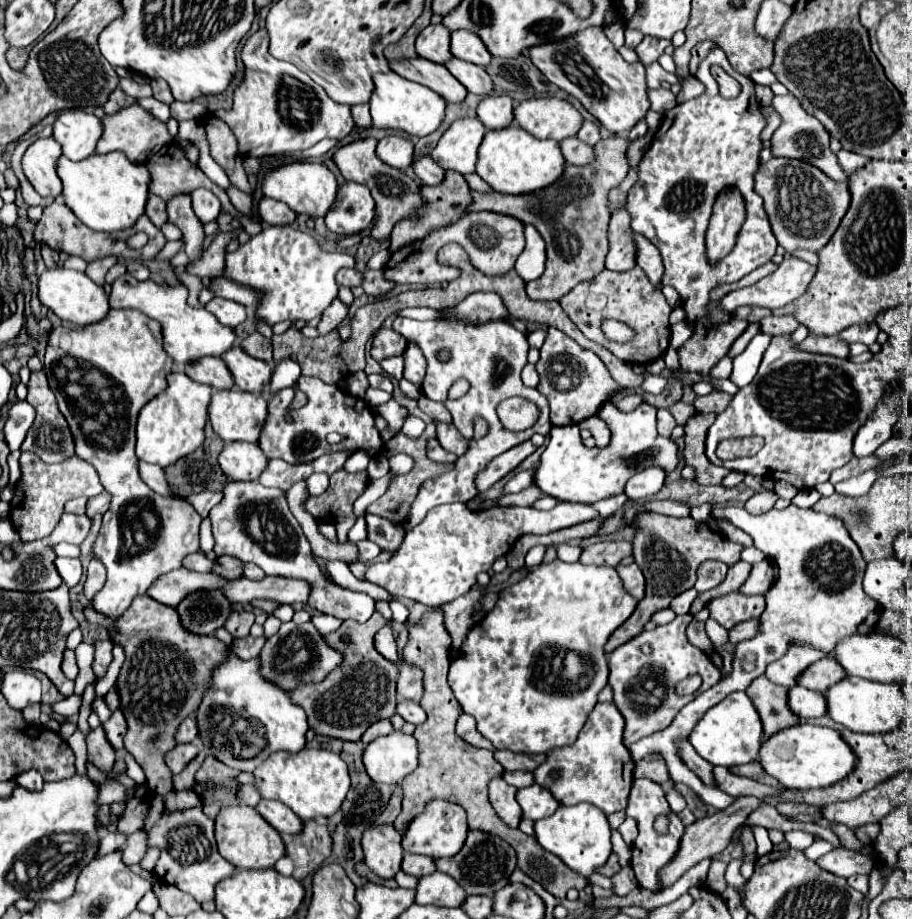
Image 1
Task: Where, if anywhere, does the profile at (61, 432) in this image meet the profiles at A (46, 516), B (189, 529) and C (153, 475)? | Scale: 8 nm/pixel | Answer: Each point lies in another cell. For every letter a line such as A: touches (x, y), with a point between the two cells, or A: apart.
A: touches (46, 462)
B: touches (60, 411)
C: apart

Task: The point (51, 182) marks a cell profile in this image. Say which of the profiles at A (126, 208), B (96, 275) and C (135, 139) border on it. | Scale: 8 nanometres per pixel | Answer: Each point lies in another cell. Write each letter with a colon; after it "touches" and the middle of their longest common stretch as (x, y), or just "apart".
A: touches (58, 176)
B: apart
C: apart

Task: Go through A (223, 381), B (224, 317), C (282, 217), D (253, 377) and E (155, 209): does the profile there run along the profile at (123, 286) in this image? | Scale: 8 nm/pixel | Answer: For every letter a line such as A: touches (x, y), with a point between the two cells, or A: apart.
A: touches (200, 358)
B: touches (217, 318)
C: apart
D: touches (228, 350)
E: apart

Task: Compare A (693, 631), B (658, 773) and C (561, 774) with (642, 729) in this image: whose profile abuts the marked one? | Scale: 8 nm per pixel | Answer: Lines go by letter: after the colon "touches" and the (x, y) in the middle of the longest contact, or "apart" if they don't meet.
A: touches (693, 644)
B: apart
C: touches (624, 723)

